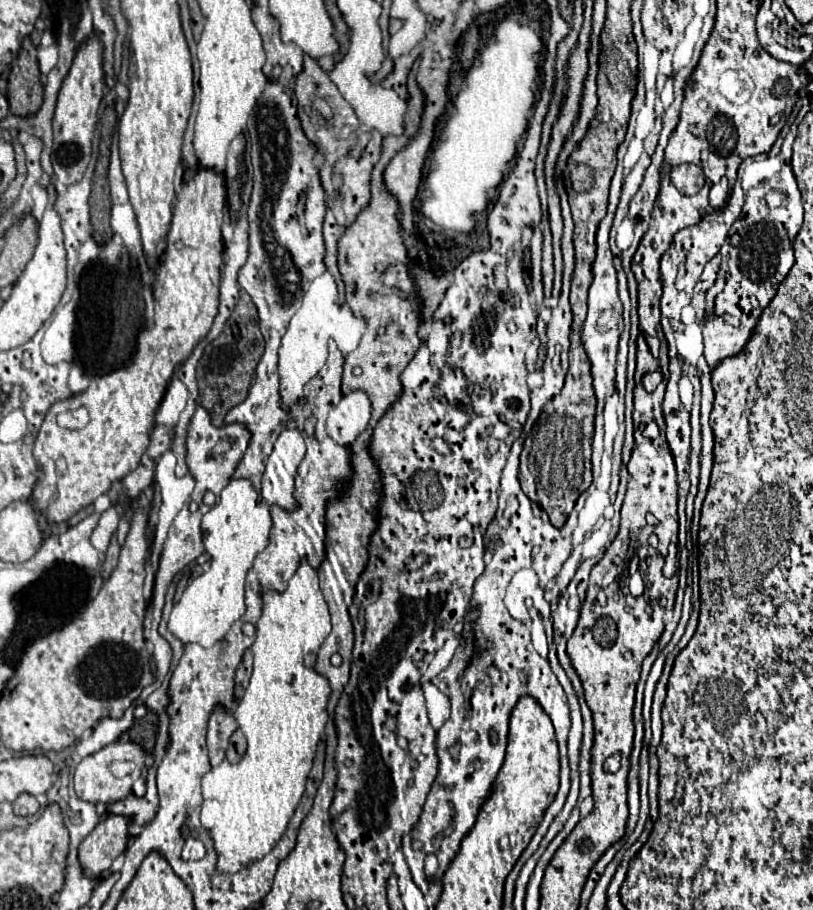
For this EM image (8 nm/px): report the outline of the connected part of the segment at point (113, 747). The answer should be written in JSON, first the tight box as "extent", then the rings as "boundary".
{"extent":[75,742,145,804],"boundary":[[[113,742],[99,752],[83,758],[75,768],[75,794],[91,804],[123,800],[133,786],[133,780],[141,776],[145,766],[145,752],[133,742]]]}

